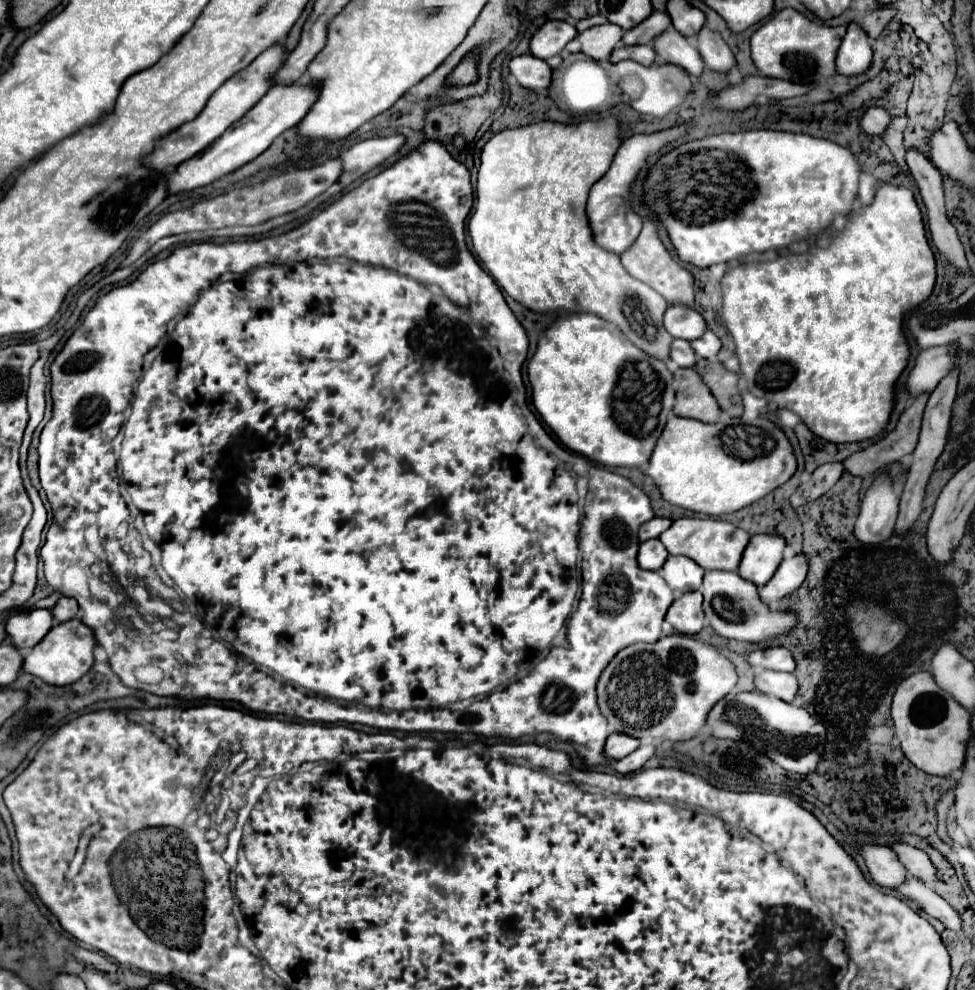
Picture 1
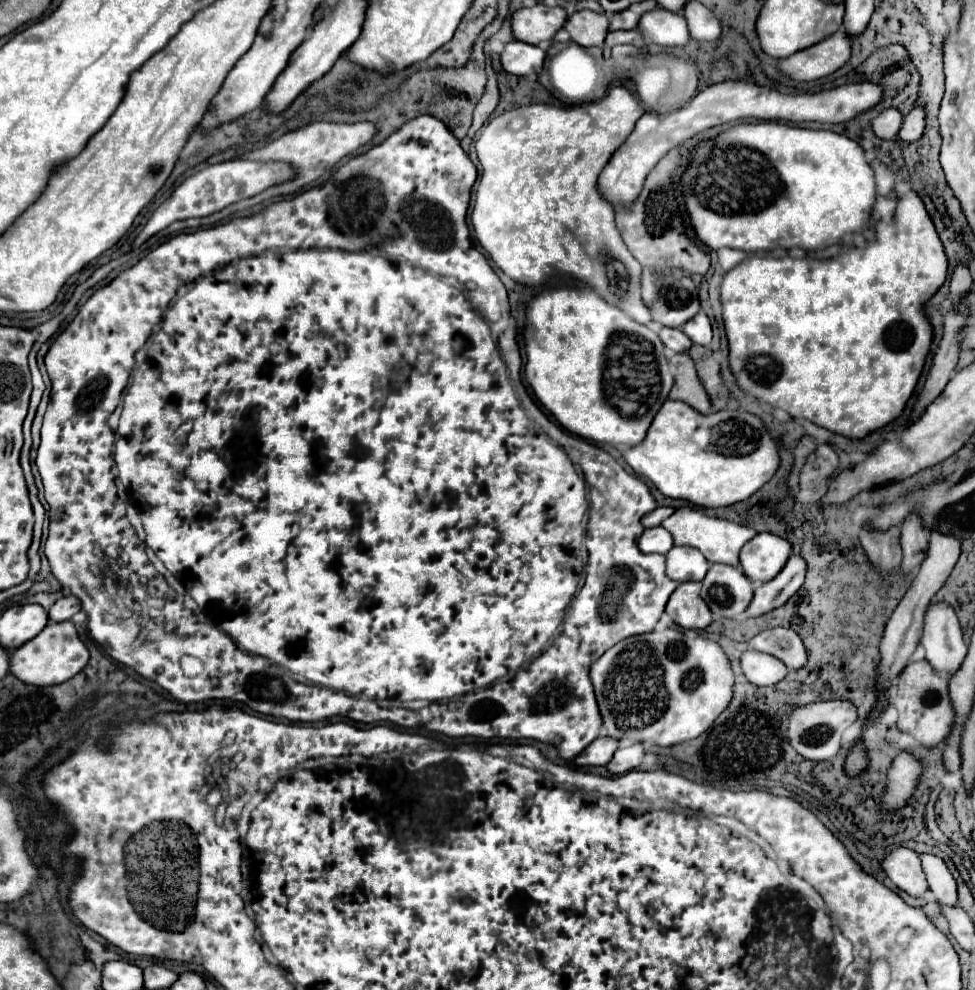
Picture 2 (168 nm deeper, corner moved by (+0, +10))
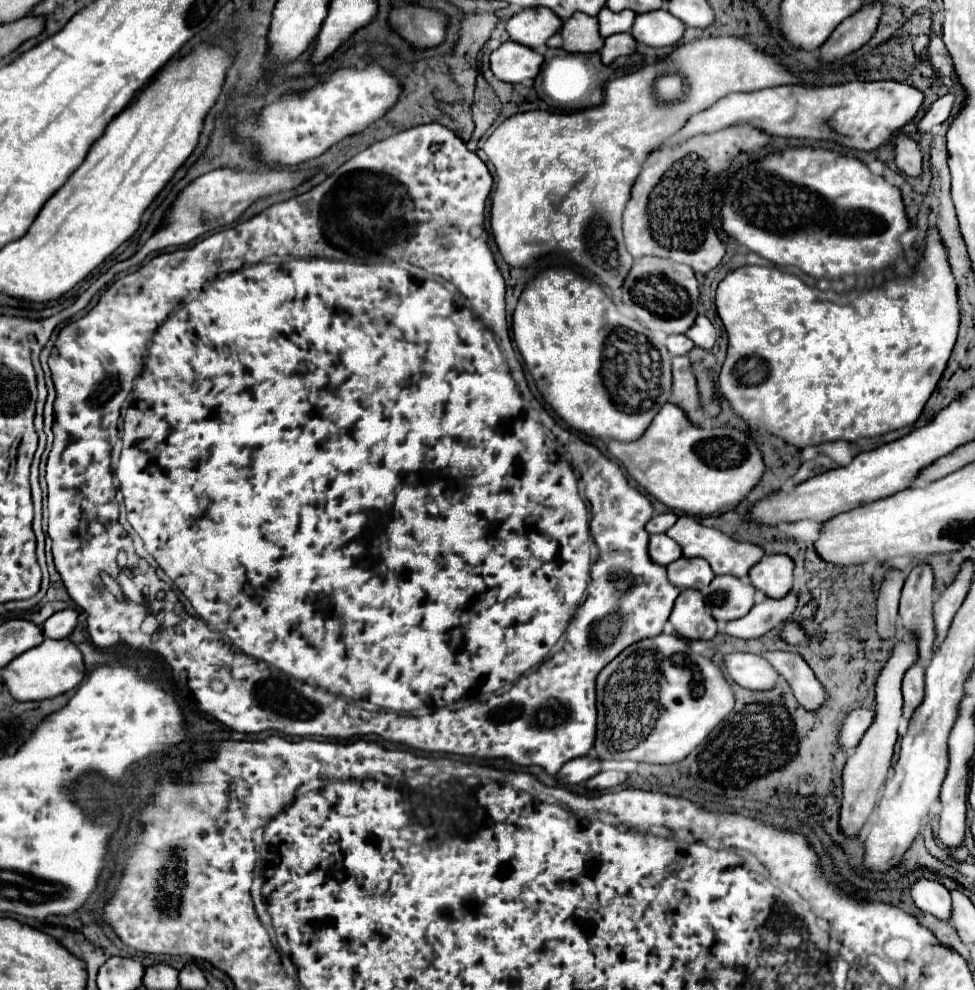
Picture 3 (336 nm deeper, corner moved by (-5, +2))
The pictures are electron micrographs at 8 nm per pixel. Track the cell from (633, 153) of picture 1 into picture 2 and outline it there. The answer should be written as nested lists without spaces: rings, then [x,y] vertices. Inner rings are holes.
[[[735,80],[735,82],[721,82],[715,86],[709,86],[705,90],[701,90],[699,94],[695,94],[685,106],[681,106],[675,112],[669,114],[657,114],[657,112],[647,112],[641,116],[641,120],[637,122],[633,134],[627,138],[627,142],[613,154],[613,158],[609,160],[609,164],[605,166],[605,170],[599,176],[599,188],[601,192],[617,206],[617,204],[631,204],[633,198],[637,198],[637,194],[641,192],[643,180],[647,176],[649,170],[653,170],[653,166],[661,160],[661,156],[665,156],[671,148],[683,144],[685,140],[693,138],[695,134],[711,128],[711,126],[719,126],[719,124],[727,124],[727,122],[735,122],[735,120],[743,120],[743,118],[757,118],[757,120],[787,120],[787,122],[827,122],[827,124],[845,124],[849,120],[855,120],[857,116],[865,114],[867,110],[875,108],[881,100],[883,100],[883,92],[885,88],[881,84],[873,84],[873,82],[851,82],[851,84],[843,84],[843,86],[835,86],[829,90],[821,90],[815,94],[781,94],[773,88],[767,86],[759,86],[753,82],[745,82],[745,80]]]

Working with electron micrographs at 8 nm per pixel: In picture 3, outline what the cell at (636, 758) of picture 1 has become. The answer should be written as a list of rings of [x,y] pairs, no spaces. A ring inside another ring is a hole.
[[[608,770],[608,772],[600,772],[594,778],[590,778],[586,782],[588,790],[608,790],[608,788],[616,788],[620,784],[624,784],[628,778],[628,772],[620,772],[620,770]]]

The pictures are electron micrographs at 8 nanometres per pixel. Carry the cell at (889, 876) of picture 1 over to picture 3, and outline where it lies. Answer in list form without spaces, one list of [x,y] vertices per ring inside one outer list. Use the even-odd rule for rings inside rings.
[[[924,876],[918,878],[910,886],[910,896],[922,912],[932,914],[940,920],[950,920],[950,894],[938,880]]]

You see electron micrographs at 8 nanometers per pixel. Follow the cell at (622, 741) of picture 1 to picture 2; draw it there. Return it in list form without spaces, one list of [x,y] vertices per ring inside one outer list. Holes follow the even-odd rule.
[[[601,736],[597,740],[593,740],[579,756],[575,756],[571,762],[575,766],[605,766],[611,756],[615,754],[619,742],[609,740],[607,736]]]

